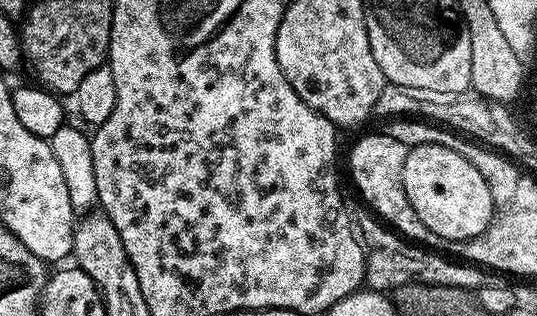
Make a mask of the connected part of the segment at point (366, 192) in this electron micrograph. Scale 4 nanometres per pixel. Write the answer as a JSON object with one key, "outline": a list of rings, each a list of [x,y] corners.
{"outline":[[[377,133],[364,135],[352,147],[348,155],[348,167],[352,170],[352,183],[360,190],[360,195],[369,203],[371,210],[378,216],[382,211],[396,211],[396,219],[392,219],[389,228],[394,224],[416,223],[416,228],[422,229],[422,221],[418,221],[418,213],[410,205],[406,197],[406,189],[402,185],[402,165],[406,165],[408,147],[402,141],[394,141],[394,137]]]}

